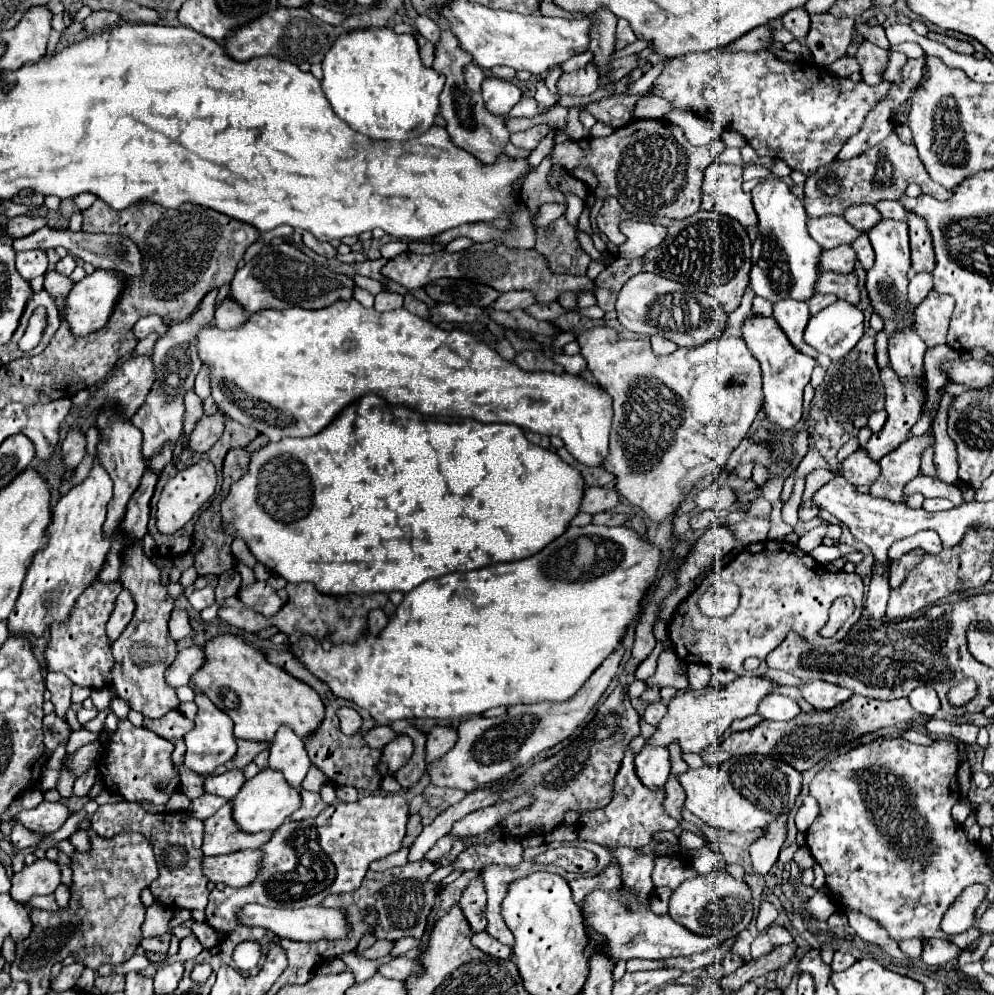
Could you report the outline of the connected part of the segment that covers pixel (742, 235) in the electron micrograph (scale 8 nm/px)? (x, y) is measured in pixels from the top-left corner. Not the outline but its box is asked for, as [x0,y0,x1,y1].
[594,210,752,312]

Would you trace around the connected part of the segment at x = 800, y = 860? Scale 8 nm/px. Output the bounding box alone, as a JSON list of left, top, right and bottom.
[794,846,814,870]

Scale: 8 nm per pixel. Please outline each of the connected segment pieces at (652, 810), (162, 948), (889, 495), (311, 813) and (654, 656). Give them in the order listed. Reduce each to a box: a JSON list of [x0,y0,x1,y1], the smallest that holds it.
[[578,748,678,848],[140,934,170,952],[870,432,934,502],[290,790,328,820],[636,642,662,678]]

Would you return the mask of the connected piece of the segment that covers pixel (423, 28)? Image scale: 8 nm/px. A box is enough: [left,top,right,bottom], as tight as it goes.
[414,16,440,44]

